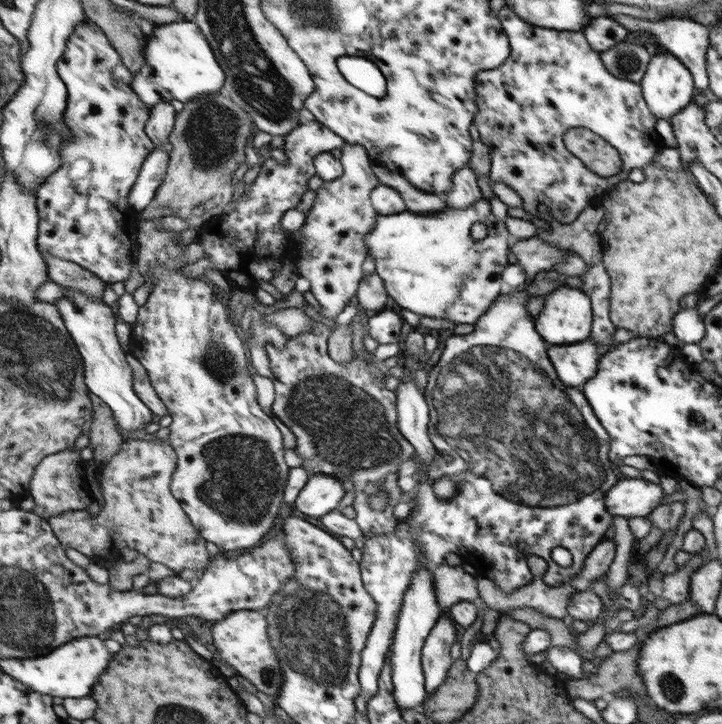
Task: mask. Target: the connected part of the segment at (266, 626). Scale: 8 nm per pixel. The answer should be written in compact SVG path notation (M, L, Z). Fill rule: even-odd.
M263 611L234 612L227 620L216 622L213 646L222 672L226 676L244 679L270 700L277 701L285 688L283 662L271 640L269 617Z

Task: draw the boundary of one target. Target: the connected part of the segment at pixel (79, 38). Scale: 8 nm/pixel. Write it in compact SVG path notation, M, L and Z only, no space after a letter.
M86 18L82 23L78 24L76 33L74 33L74 36L70 39L69 51L66 52L64 58L58 62L58 71L61 72L62 78L66 81L69 88L69 108L66 110L66 121L68 121L68 125L72 127L77 138L75 138L74 141L65 143L65 148L63 149L65 166L56 175L53 175L48 181L44 182L37 192L39 212L41 213L40 248L44 256L46 256L46 260L48 260L48 255L56 255L66 260L74 261L82 265L83 268L94 272L94 275L102 278L102 280L110 285L116 284L117 282L125 283L130 280L130 276L132 276L132 272L134 272L134 266L137 264L137 258L139 257L141 249L139 241L139 221L142 217L141 212L131 204L131 195L133 194L134 186L136 186L138 180L141 178L146 160L149 160L149 156L158 148L157 142L147 133L149 120L152 118L152 108L142 99L140 93L134 89L133 85L128 85L114 76L114 68L120 66L122 63L124 63L122 53L114 47L108 33L101 25L98 25L90 18Z

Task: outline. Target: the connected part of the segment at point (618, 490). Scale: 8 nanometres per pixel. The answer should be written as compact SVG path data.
M623 478L606 496L606 508L612 516L625 518L648 516L656 506L662 505L665 495L660 484L643 478Z

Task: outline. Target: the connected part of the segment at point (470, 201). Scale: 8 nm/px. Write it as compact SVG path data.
M470 168L461 169L454 176L454 184L452 184L450 191L442 196L447 207L465 210L482 199L483 195L480 192L477 180L478 178Z

